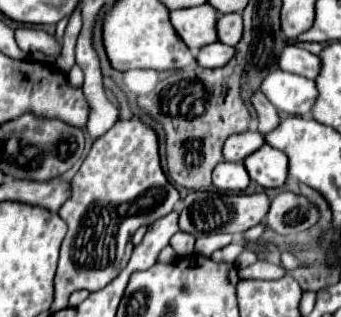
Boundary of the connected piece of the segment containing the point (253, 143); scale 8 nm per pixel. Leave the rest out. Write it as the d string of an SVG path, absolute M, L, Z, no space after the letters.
M246 131L240 135L232 135L224 143L224 159L226 161L244 161L248 155L258 151L264 145L264 137L258 131Z

